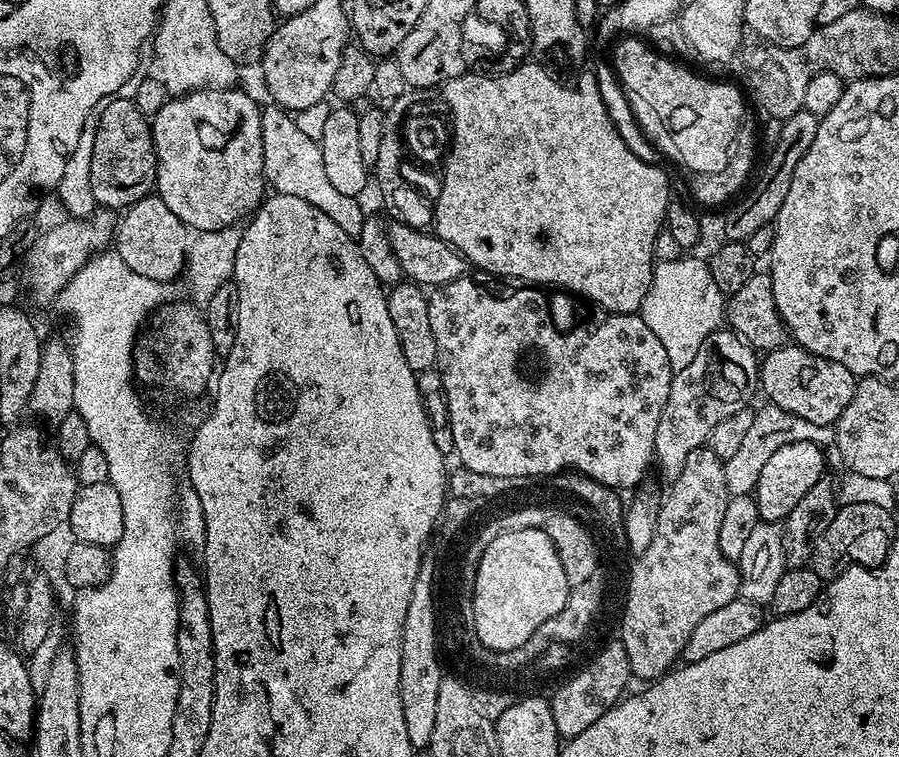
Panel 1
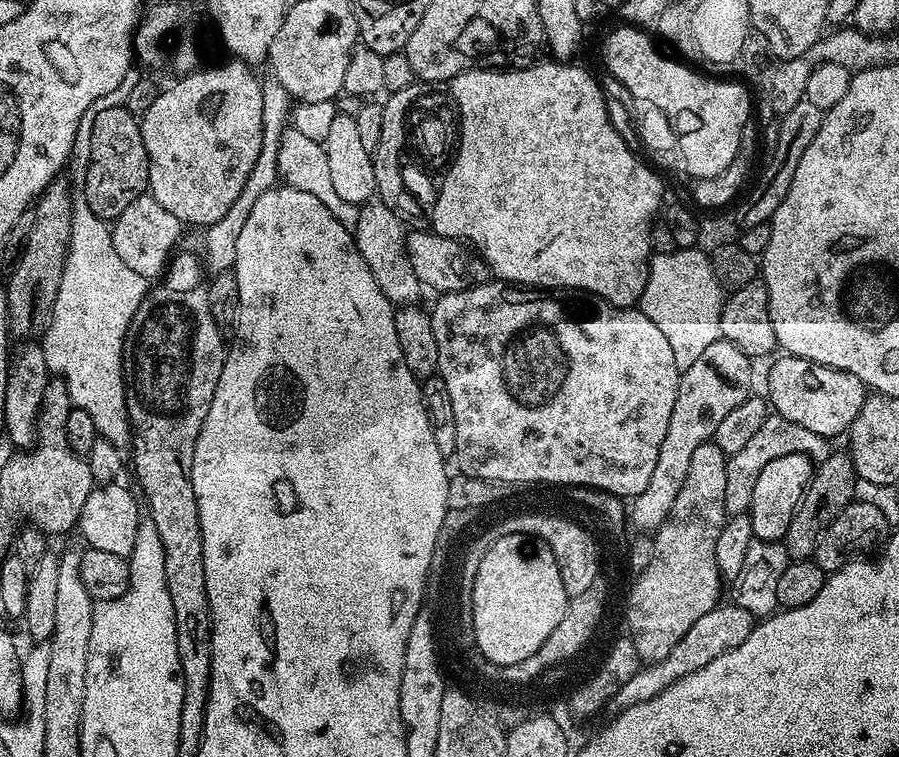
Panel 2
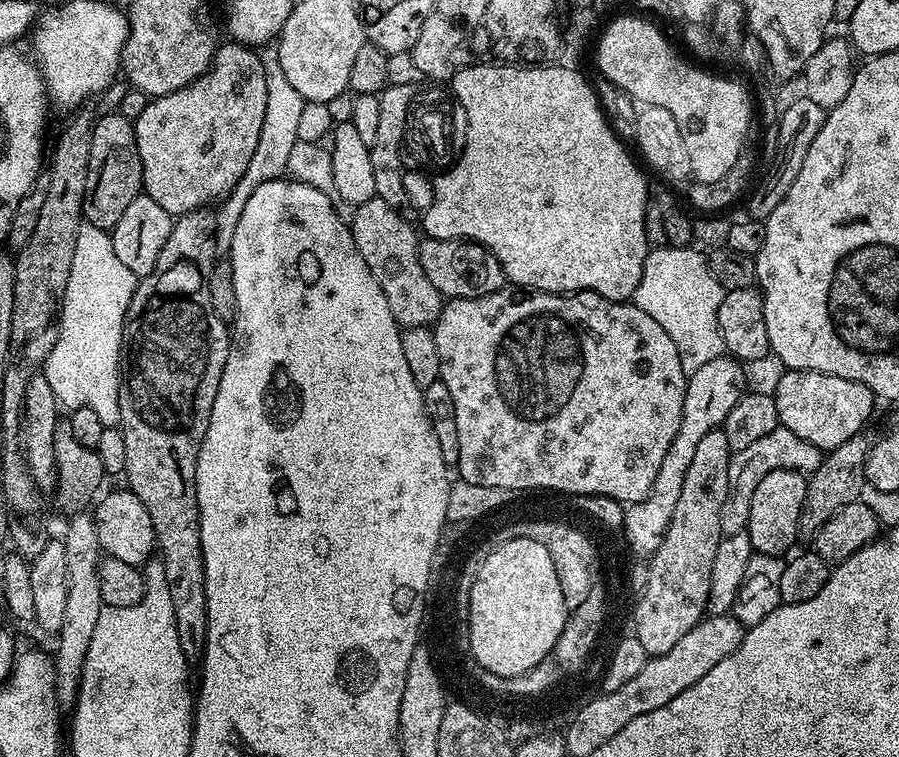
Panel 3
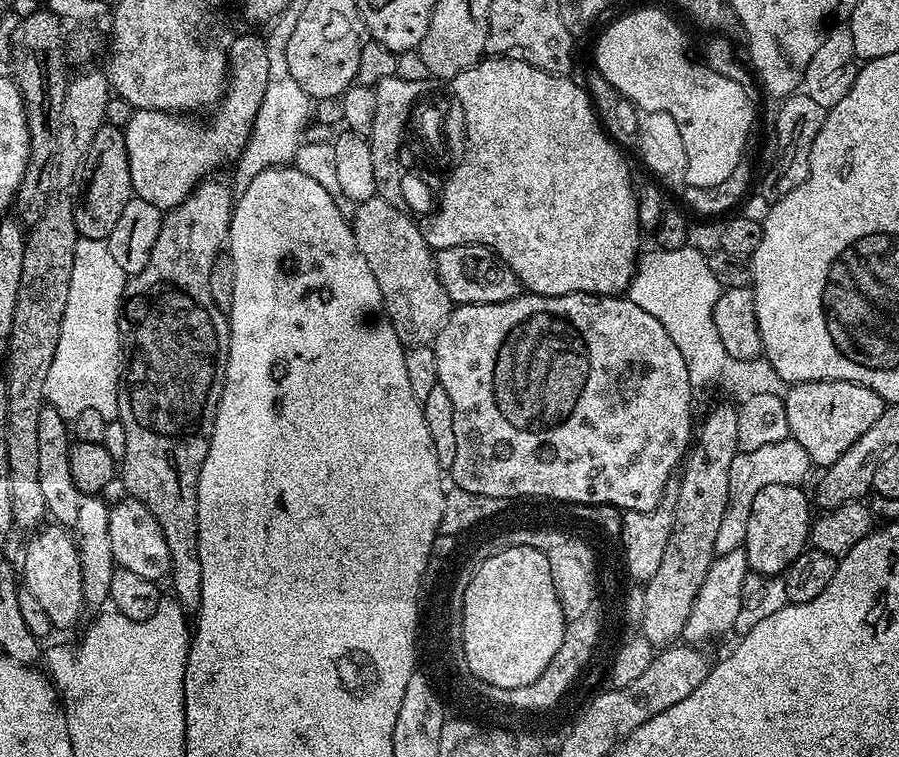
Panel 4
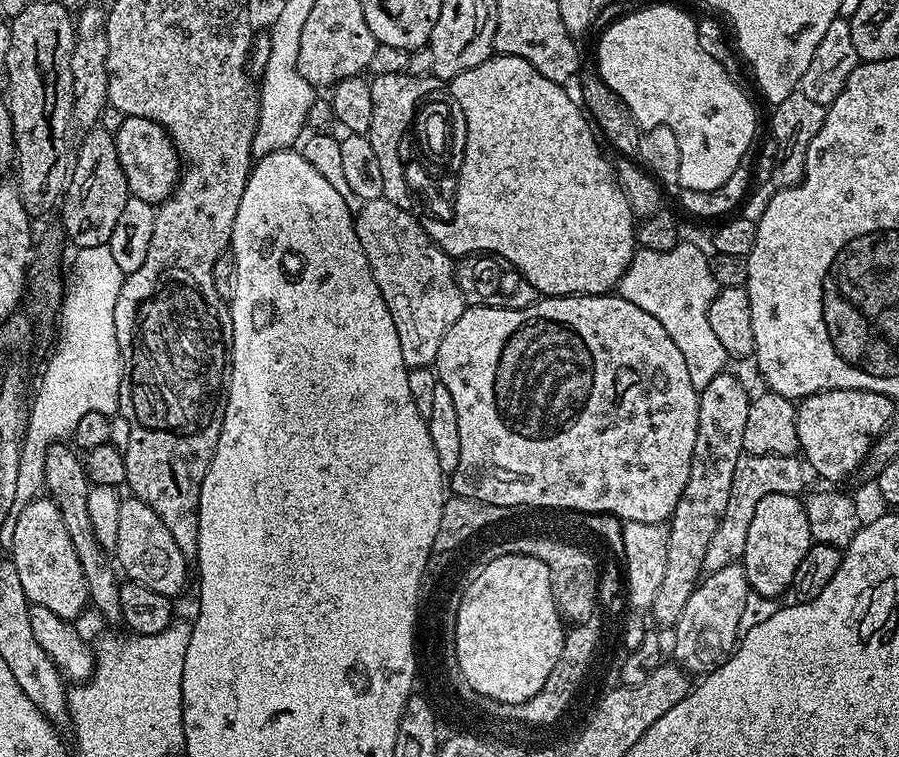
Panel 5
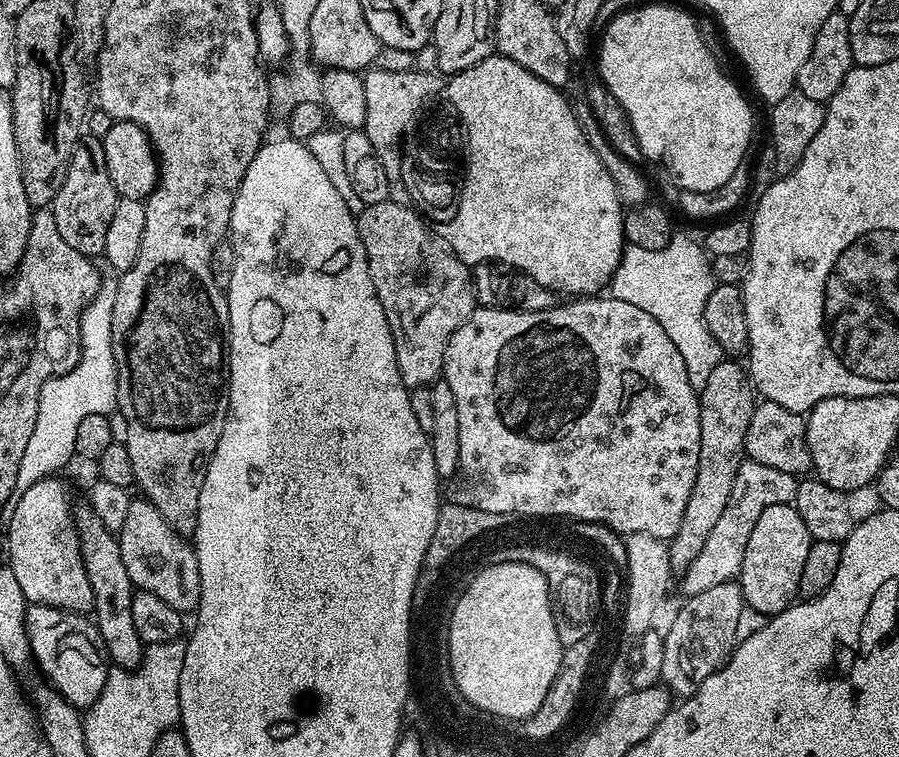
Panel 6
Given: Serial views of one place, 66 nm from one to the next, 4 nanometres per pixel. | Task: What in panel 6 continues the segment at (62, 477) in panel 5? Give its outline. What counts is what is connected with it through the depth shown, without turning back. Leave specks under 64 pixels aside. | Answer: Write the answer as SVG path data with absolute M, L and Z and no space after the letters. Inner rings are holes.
M87 502L77 503L72 509L76 523L76 533L80 539L80 553L94 590L94 623L96 631L104 640L104 650L113 665L119 668L135 670L144 661L146 645L134 626L134 613L131 609L134 585L126 566L122 563L122 550L117 533L111 532L94 514L92 505Z

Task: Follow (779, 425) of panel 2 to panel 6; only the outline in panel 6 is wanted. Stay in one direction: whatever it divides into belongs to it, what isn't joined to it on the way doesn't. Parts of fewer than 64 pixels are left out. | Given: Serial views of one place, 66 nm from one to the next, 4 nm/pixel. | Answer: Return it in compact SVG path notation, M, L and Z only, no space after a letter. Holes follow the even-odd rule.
M745 459L738 466L738 474L734 478L734 487L730 489L730 499L726 501L726 510L722 510L718 523L710 534L706 534L706 546L698 553L698 558L690 562L690 566L679 577L678 588L690 597L708 590L719 583L730 583L740 575L742 558L746 558L746 542L750 542L750 534L762 510L768 506L792 504L796 499L797 477L786 474L786 470L774 470L774 466L762 466L762 462Z

